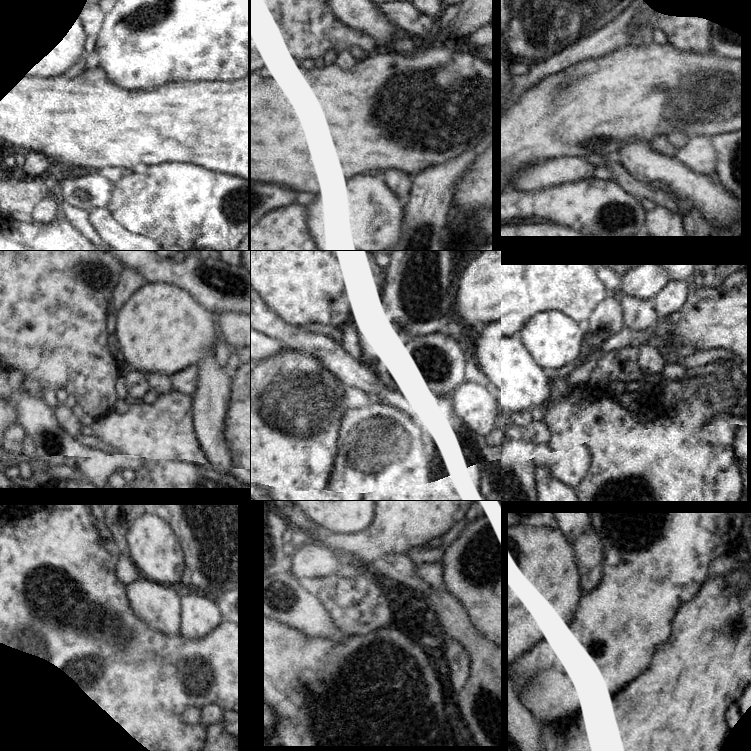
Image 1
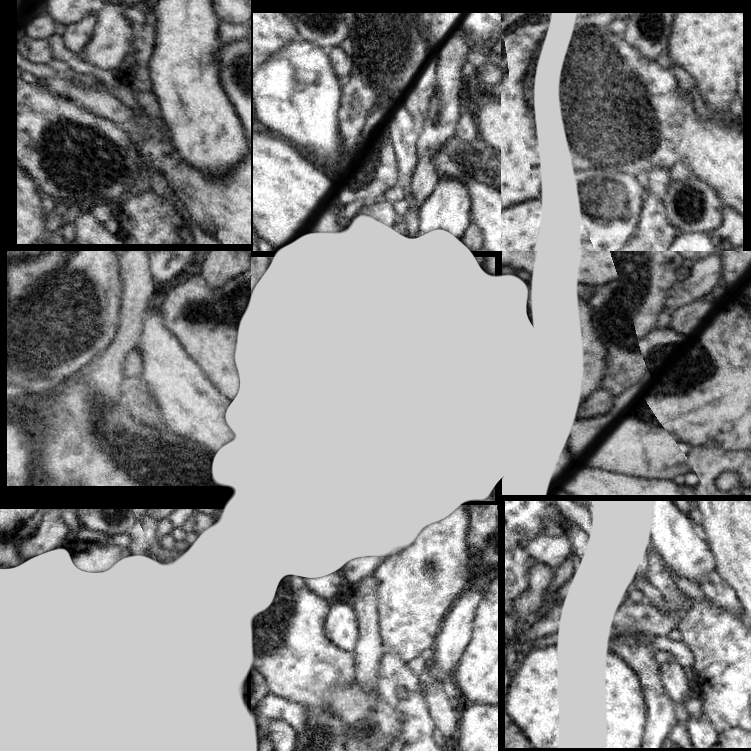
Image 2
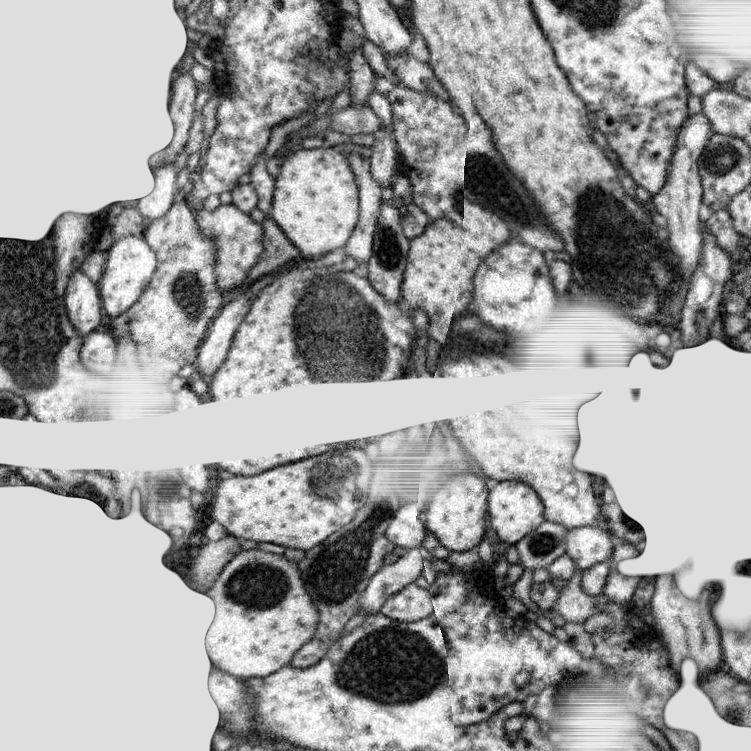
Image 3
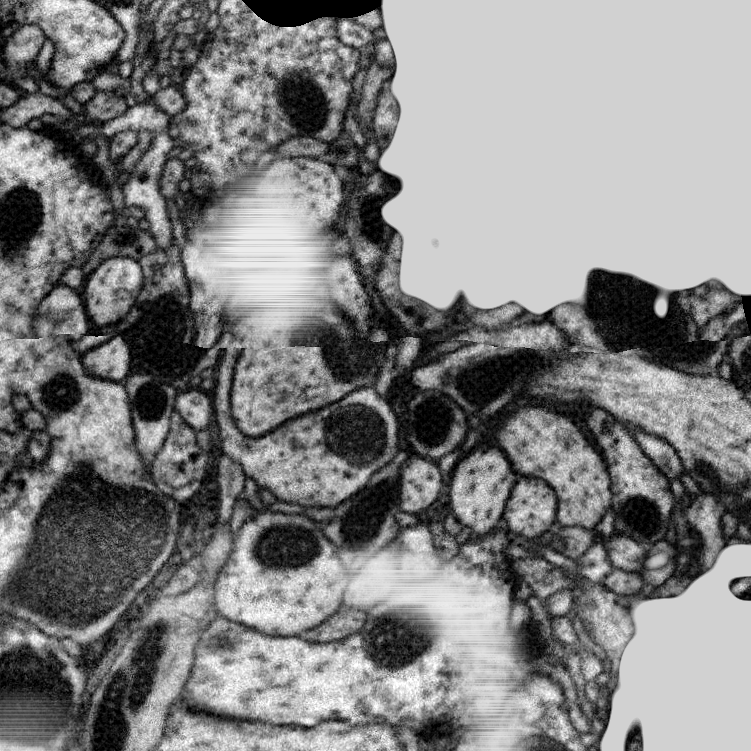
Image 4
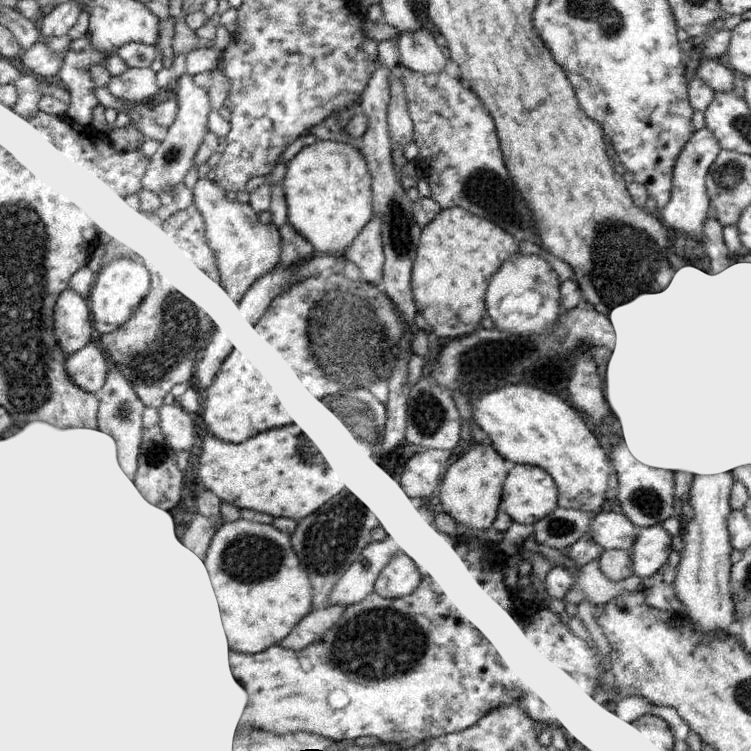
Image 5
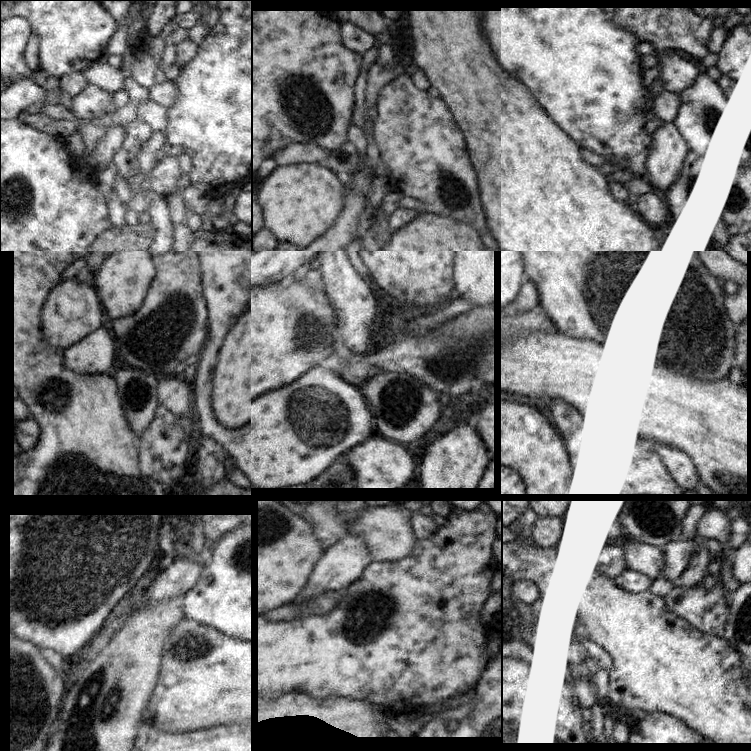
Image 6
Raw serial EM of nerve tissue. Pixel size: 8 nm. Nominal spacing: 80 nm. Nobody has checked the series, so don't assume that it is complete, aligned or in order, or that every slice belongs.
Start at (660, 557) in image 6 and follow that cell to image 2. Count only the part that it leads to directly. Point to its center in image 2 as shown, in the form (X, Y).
(66, 3)

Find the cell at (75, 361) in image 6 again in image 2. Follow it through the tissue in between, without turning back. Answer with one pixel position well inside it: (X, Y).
(342, 627)

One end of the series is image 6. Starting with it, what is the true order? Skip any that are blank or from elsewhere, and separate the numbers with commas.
6, 4, 1, 5, 3, 2

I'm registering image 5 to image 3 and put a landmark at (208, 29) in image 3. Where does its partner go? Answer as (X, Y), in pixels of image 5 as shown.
(225, 29)

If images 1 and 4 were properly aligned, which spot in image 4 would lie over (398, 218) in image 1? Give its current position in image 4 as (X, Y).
(510, 327)

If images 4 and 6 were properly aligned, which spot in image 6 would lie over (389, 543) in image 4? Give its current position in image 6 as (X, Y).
(365, 523)

